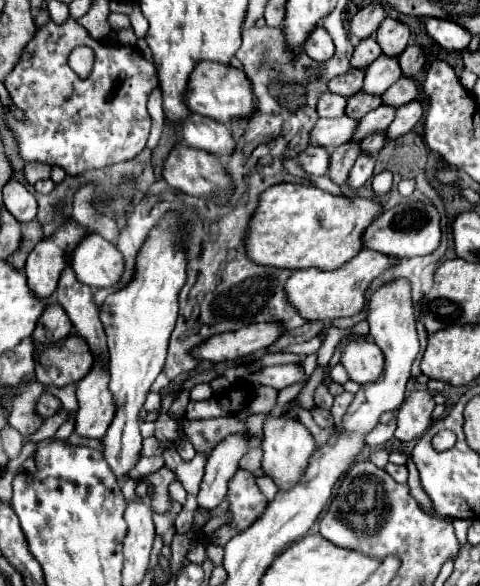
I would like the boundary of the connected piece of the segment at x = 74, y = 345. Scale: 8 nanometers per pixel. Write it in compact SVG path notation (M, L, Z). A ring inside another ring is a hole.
M79 334L59 344L39 348L35 354L35 376L43 386L69 386L83 380L93 366L91 350Z

